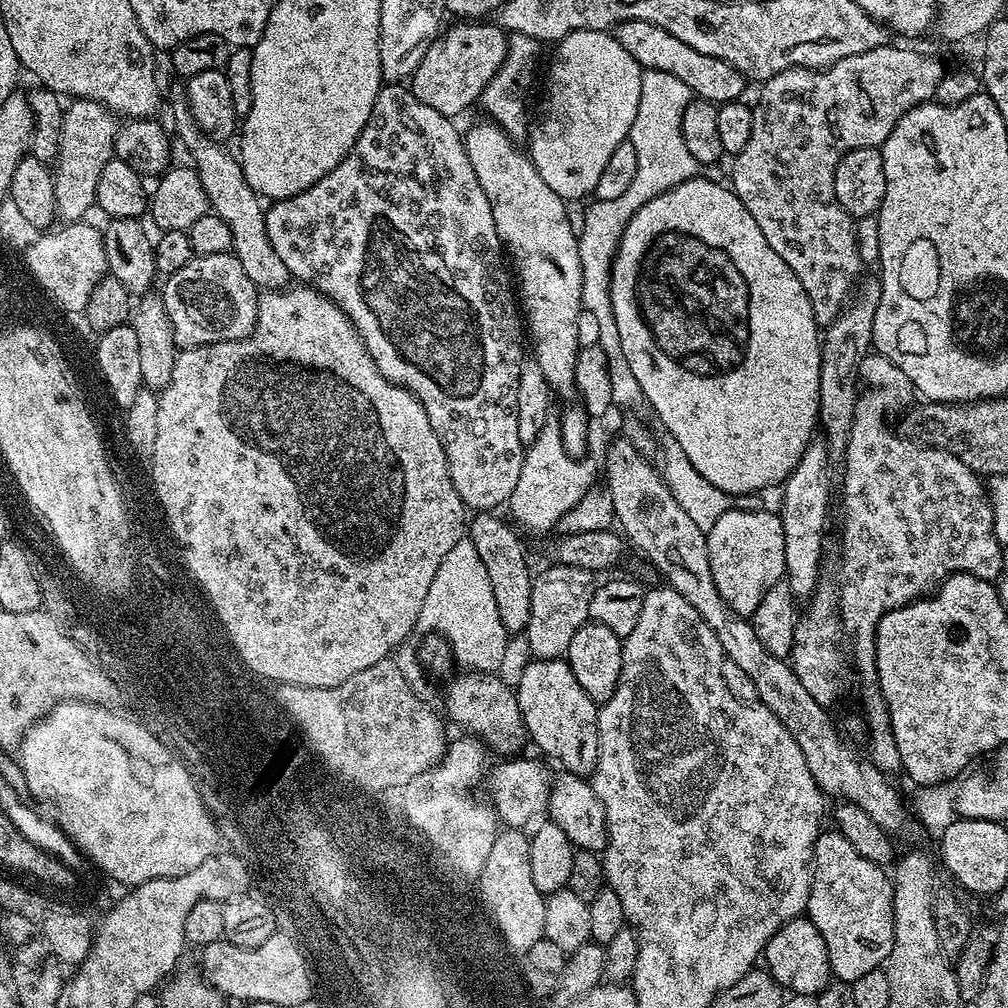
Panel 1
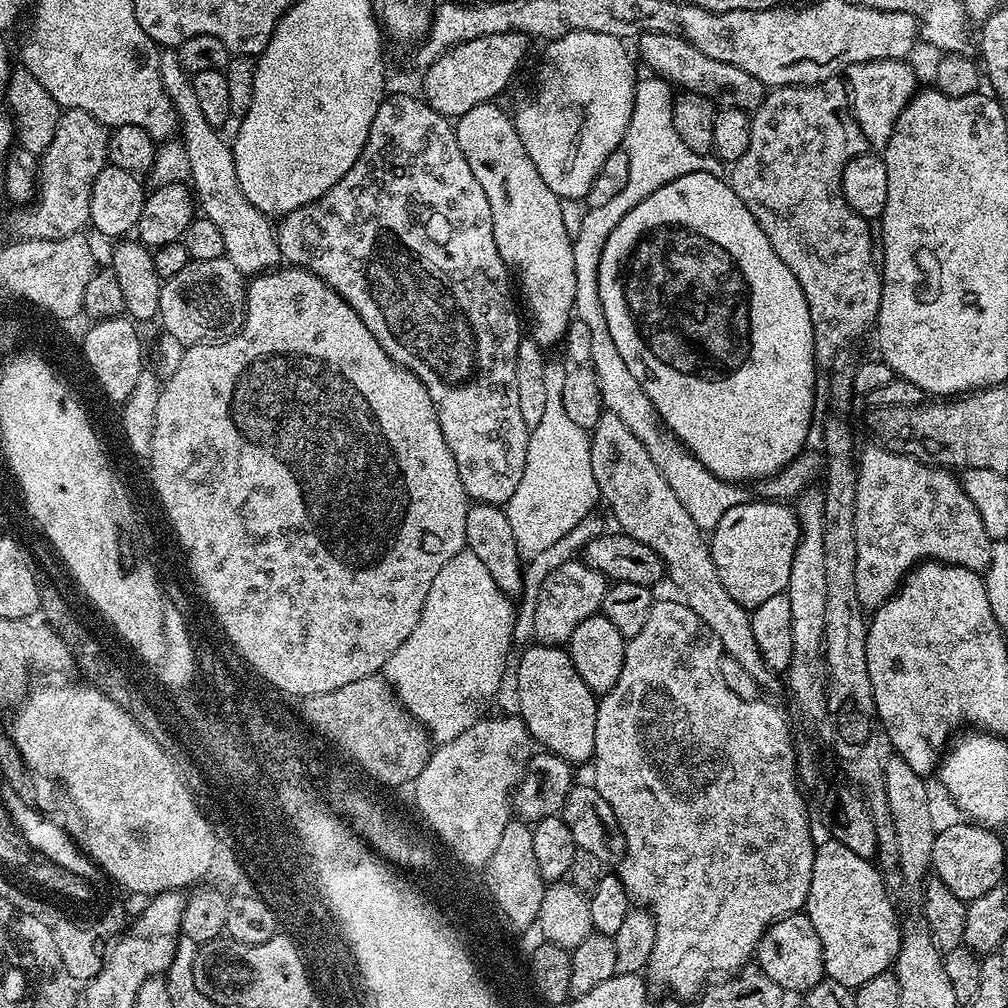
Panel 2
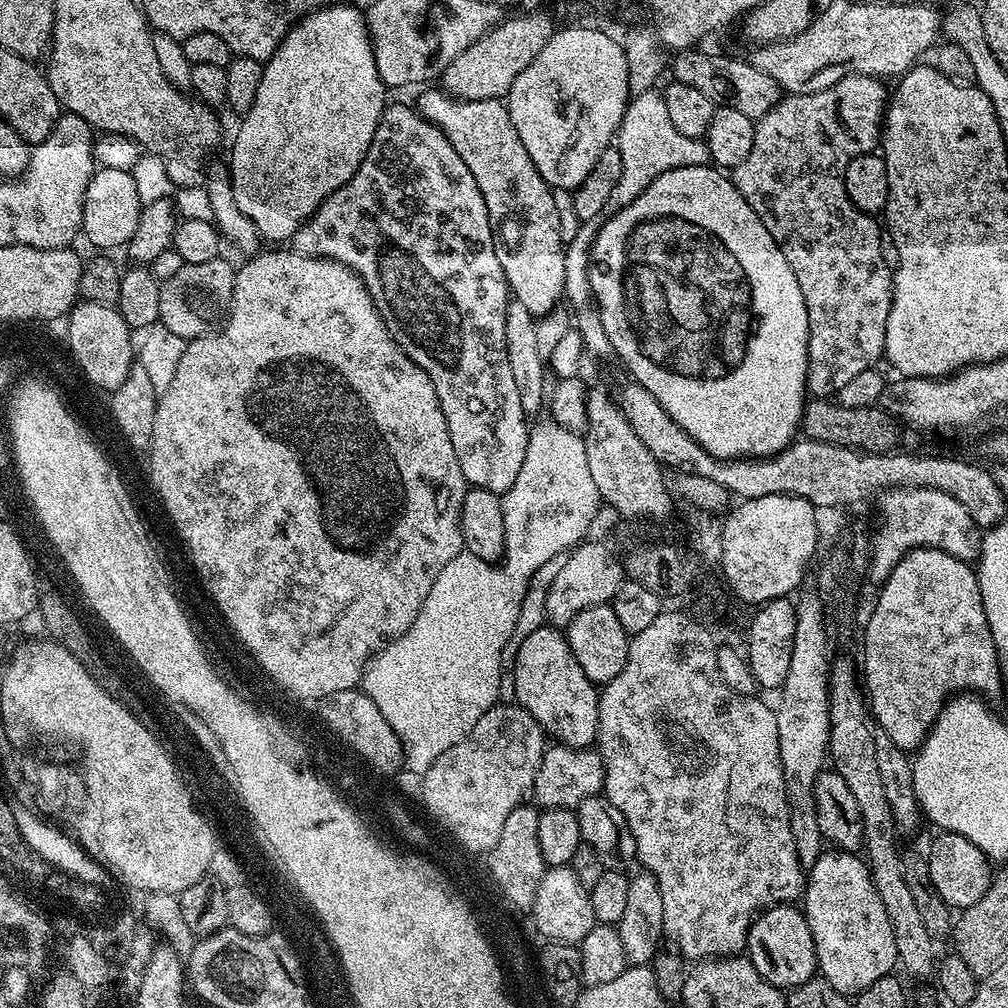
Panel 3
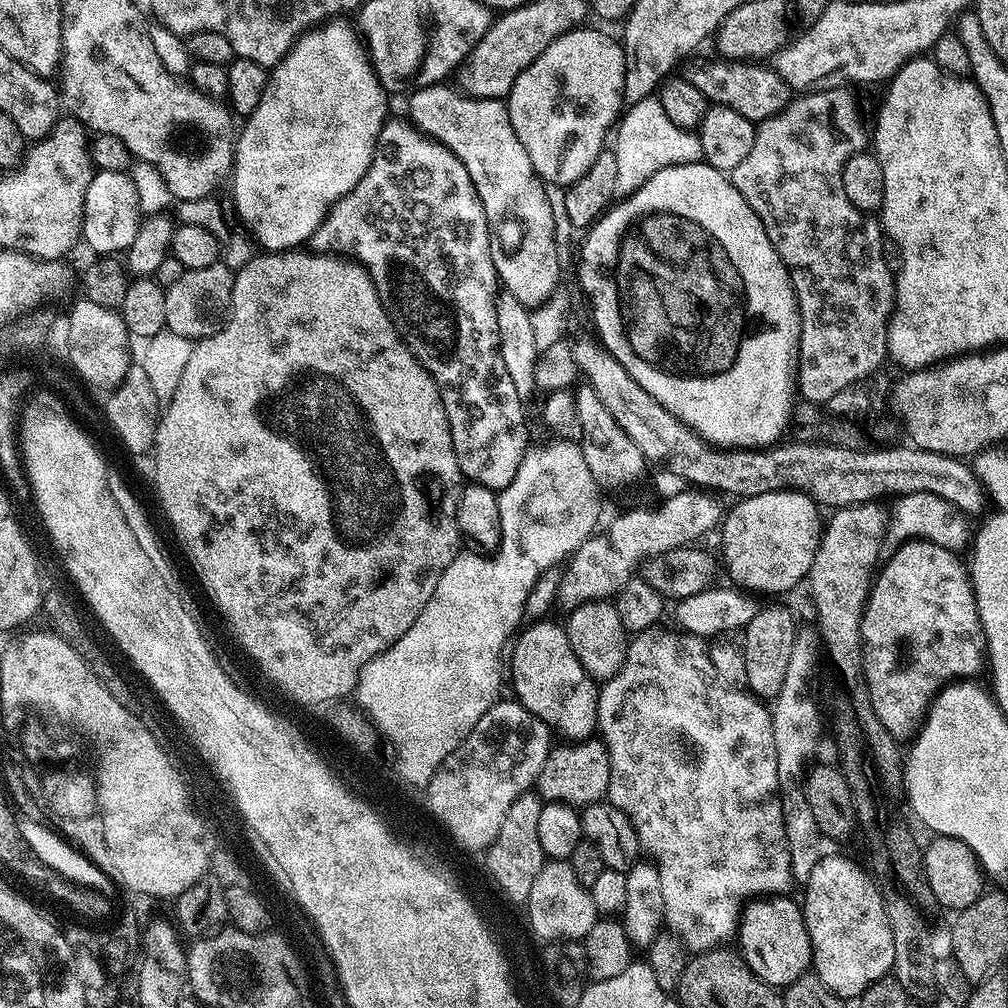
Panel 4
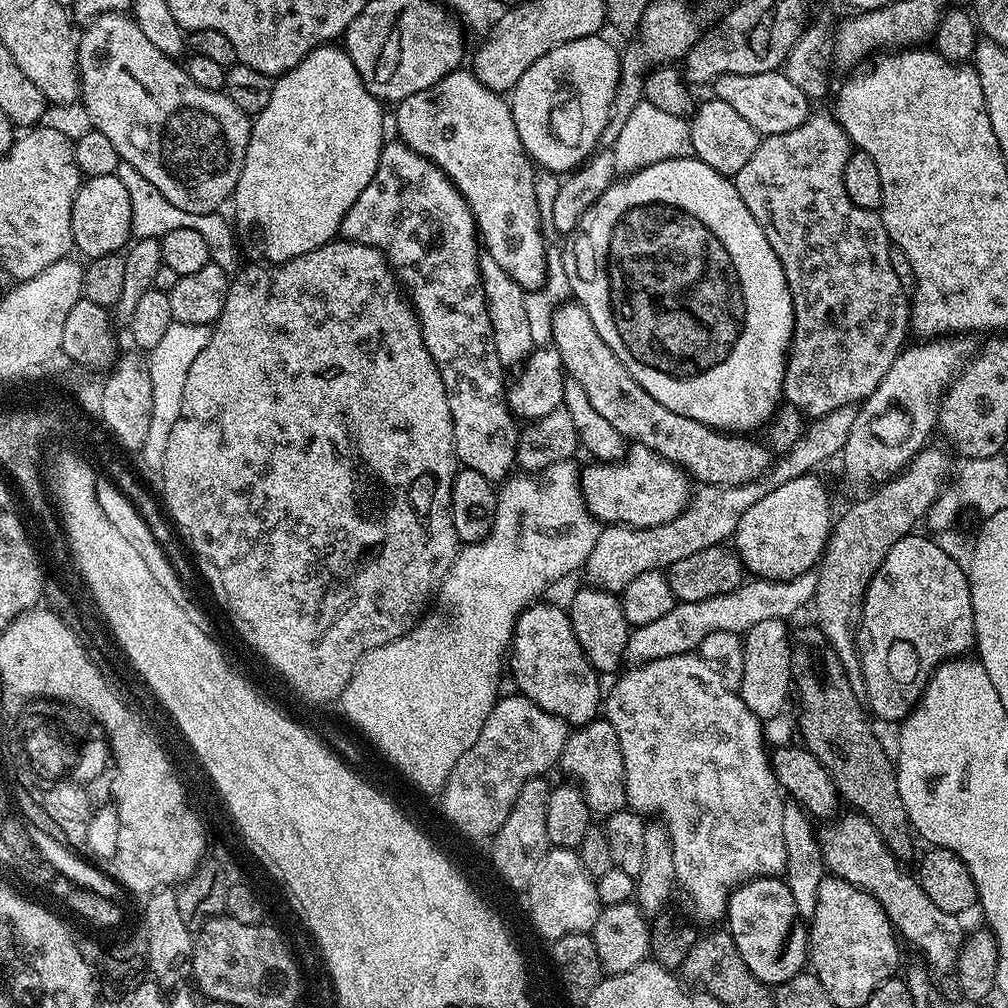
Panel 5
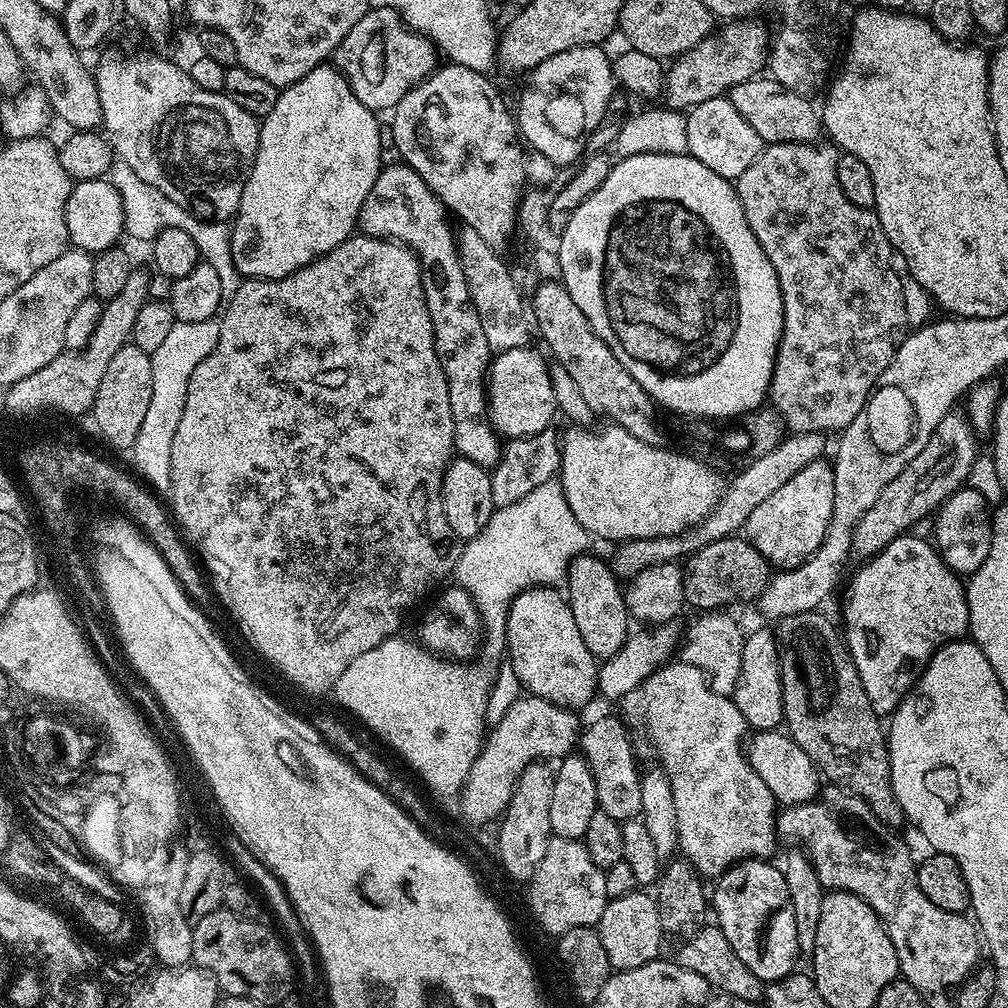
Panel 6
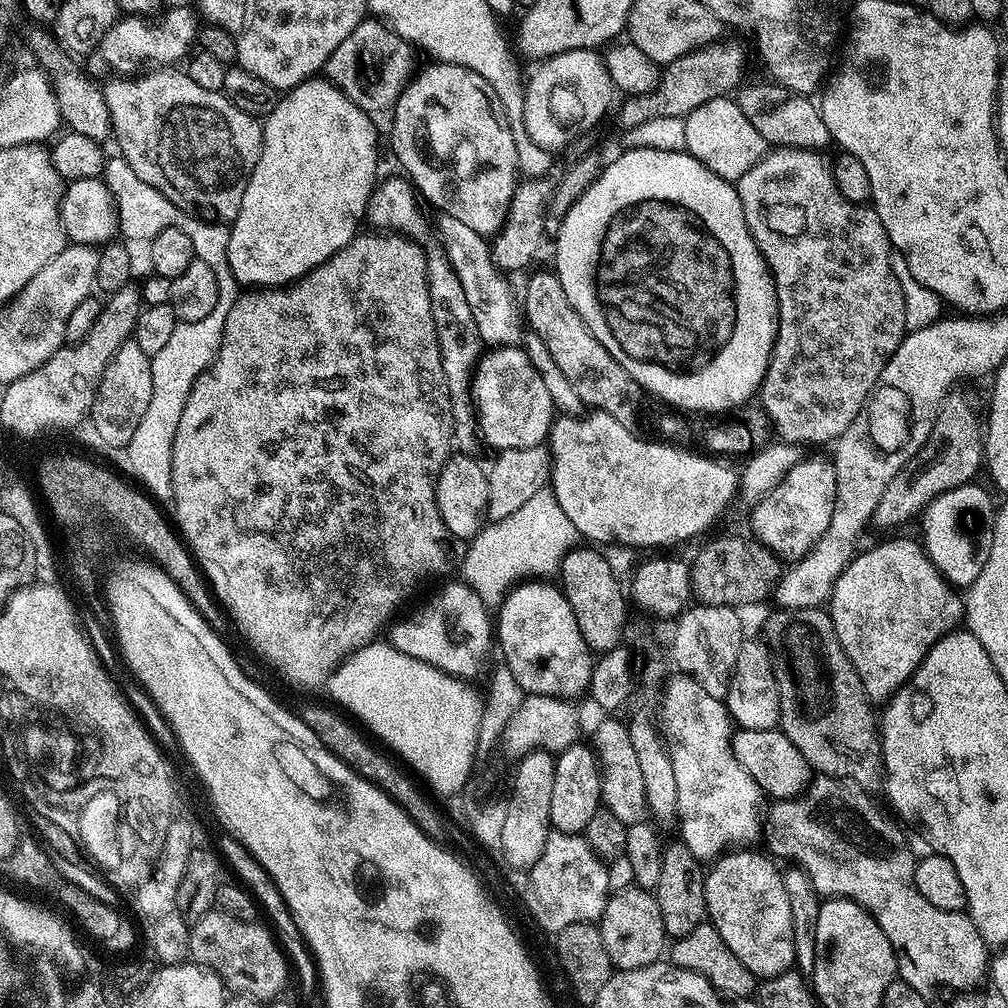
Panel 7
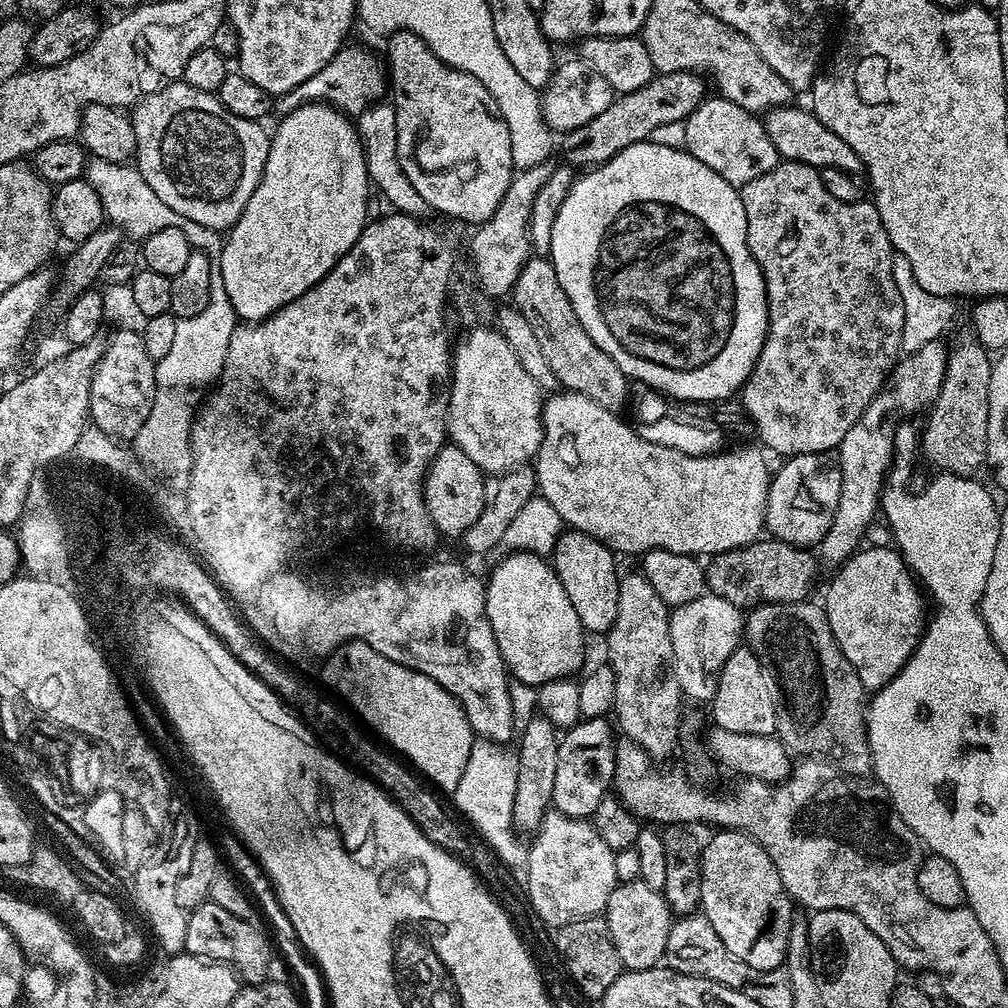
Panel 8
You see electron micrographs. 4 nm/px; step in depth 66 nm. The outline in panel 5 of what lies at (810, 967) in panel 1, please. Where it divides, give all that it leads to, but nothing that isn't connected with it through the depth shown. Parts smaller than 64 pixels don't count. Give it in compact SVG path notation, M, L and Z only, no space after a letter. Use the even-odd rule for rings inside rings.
M757 876L728 895L726 931L734 938L742 962L764 984L775 986L805 971L810 960L810 932L783 879Z

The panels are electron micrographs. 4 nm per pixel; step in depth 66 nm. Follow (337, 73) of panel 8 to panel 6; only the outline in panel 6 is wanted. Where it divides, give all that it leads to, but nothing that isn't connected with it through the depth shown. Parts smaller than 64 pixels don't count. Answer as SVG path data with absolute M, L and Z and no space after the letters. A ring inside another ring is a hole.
M369 7L368 13L354 22L354 30L350 30L336 47L334 64L358 102L377 114L383 114L395 109L396 103L414 85L421 84L436 71L436 56L436 45L412 31L392 8Z

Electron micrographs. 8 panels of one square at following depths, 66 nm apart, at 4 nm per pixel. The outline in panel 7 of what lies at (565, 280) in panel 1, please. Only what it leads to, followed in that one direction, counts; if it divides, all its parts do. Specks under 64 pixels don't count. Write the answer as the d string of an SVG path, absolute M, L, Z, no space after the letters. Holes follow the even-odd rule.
M439 62L429 63L429 68L424 68L415 73L409 79L407 86L404 87L404 93L396 100L396 107L391 109L392 116L392 152L396 155L396 160L401 164L403 175L412 181L412 187L416 189L421 197L424 196L435 207L435 211L445 212L451 217L458 218L471 229L476 230L478 234L485 238L491 238L496 235L500 227L504 225L504 216L510 206L510 198L514 198L514 190L518 183L518 150L514 146L514 134L510 130L510 122L506 118L506 110L502 110L502 102L498 102L498 94L494 94L494 86L475 67L467 68L457 64L442 64Z

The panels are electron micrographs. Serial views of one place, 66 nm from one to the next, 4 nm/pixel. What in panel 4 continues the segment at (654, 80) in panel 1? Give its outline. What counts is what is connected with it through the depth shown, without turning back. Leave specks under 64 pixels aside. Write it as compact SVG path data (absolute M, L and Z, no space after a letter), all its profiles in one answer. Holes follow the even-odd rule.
M655 95L642 98L642 102L627 105L614 128L614 151L618 158L617 193L621 197L628 196L638 190L658 170L666 170L670 166L698 164L704 159L702 142L695 131L679 128L670 122L666 110L662 110L662 102Z

